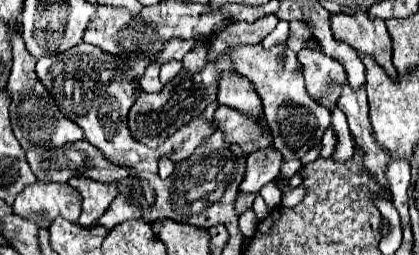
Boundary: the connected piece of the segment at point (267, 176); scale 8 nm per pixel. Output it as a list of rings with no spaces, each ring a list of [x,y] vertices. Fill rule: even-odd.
[[[268,146],[264,150],[256,150],[248,156],[246,166],[246,178],[240,184],[242,192],[260,192],[262,186],[276,180],[280,176],[280,168],[284,164],[284,156],[274,146]]]

